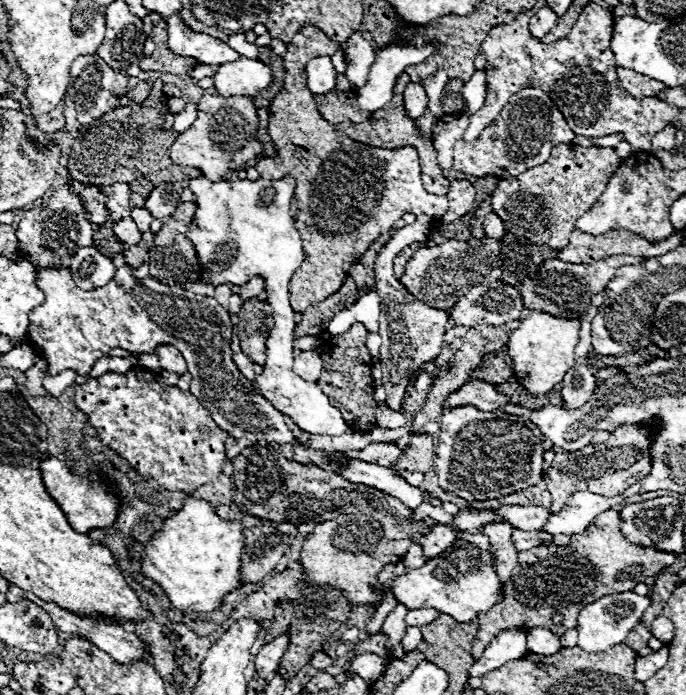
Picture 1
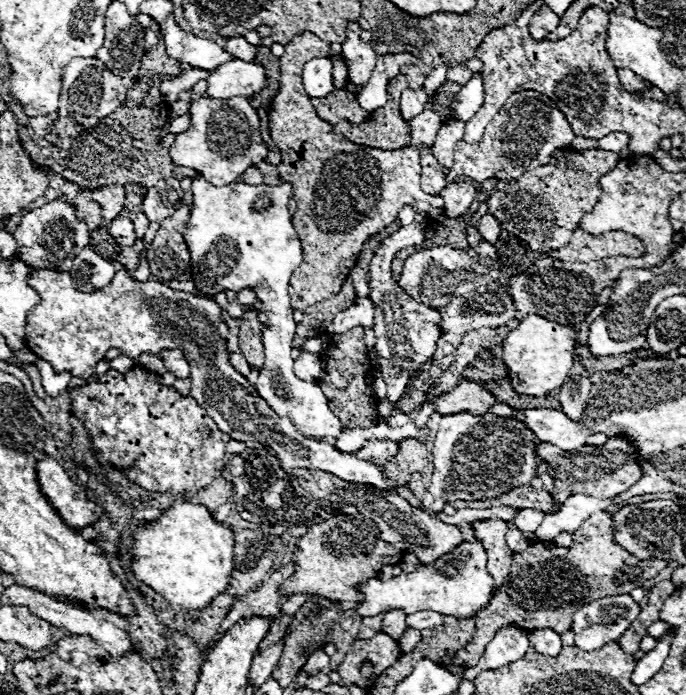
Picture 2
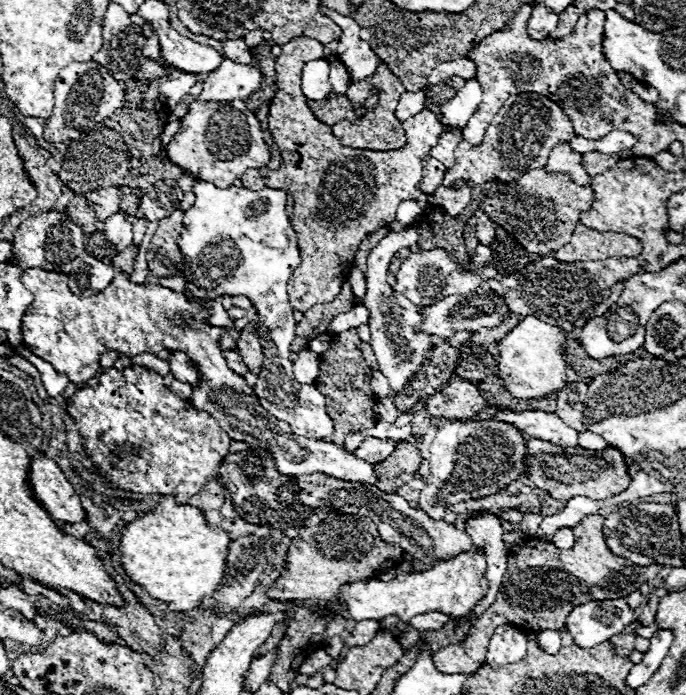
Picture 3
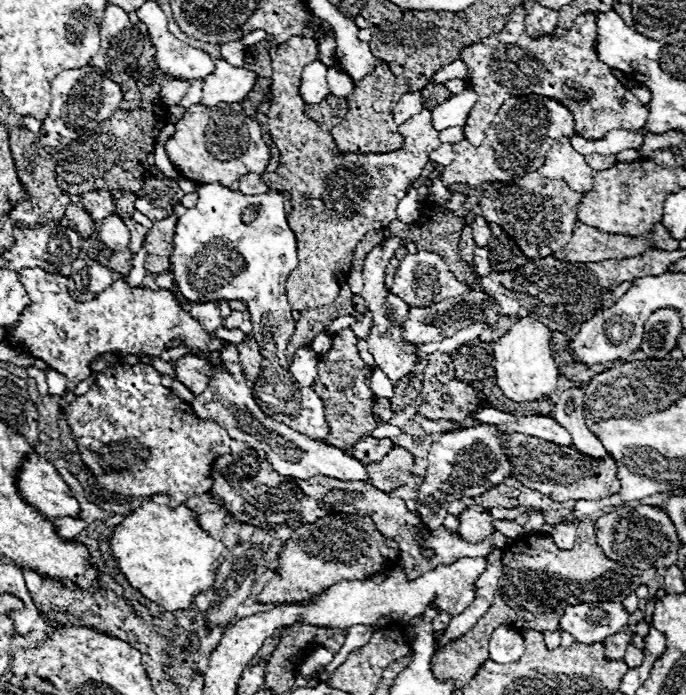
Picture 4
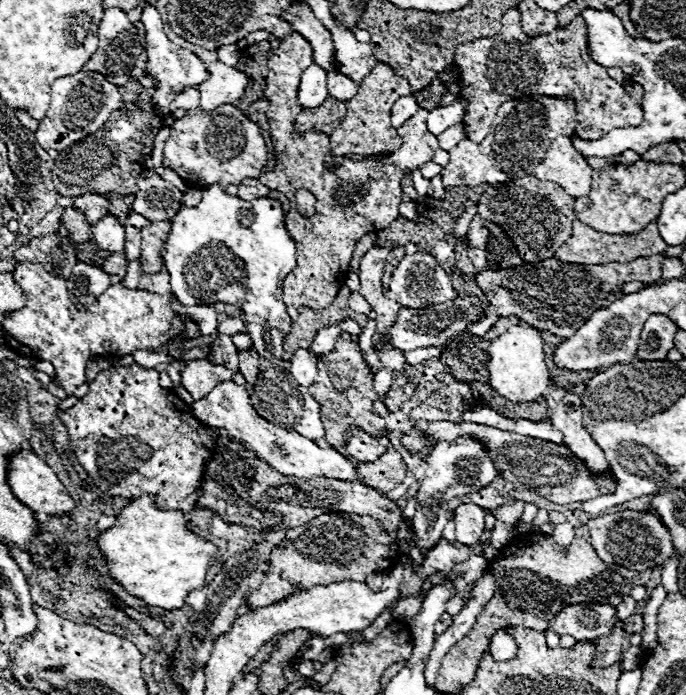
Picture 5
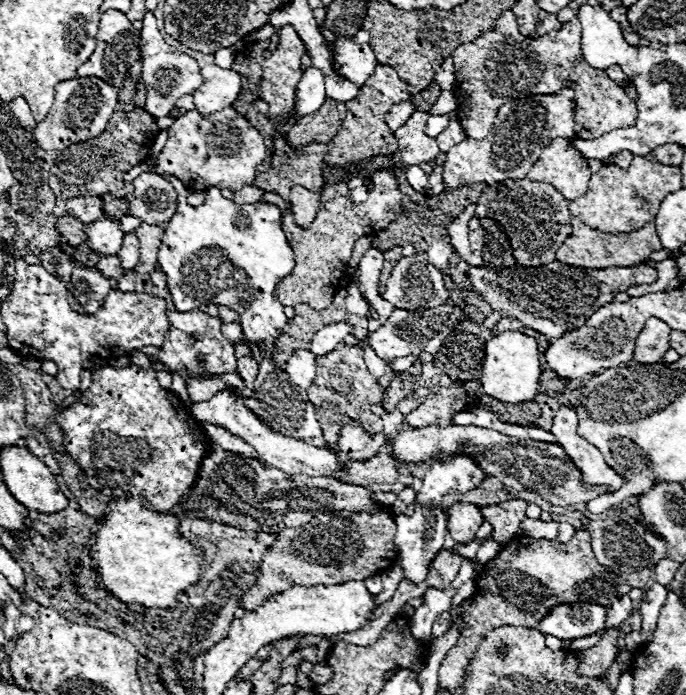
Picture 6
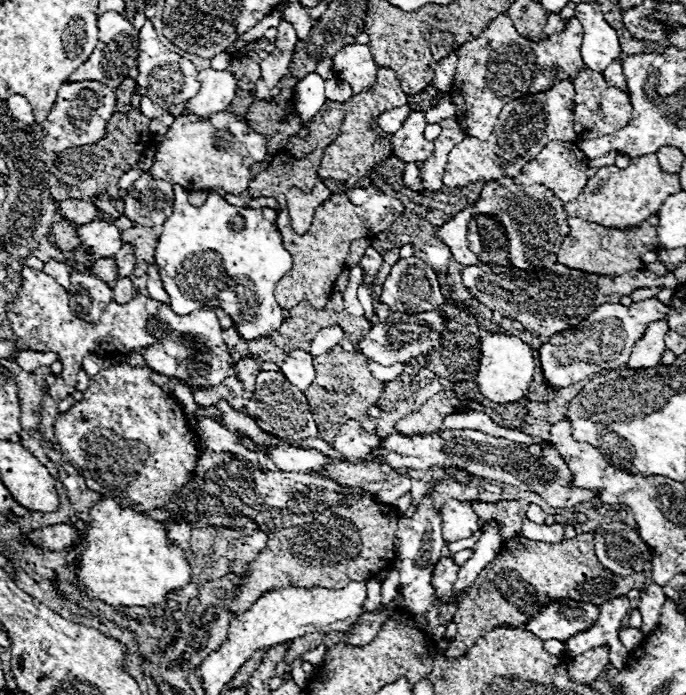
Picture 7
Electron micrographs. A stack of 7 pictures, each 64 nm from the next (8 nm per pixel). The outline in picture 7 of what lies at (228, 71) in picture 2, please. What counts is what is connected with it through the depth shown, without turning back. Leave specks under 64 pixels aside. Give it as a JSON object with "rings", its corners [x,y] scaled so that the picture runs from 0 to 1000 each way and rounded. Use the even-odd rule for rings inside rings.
{"rings":[[[300,98],[289,106],[289,115],[292,115],[292,129],[277,144],[277,153],[274,153],[277,164],[303,170],[306,164],[324,161],[335,153],[335,147],[344,138],[347,121],[332,101]]]}

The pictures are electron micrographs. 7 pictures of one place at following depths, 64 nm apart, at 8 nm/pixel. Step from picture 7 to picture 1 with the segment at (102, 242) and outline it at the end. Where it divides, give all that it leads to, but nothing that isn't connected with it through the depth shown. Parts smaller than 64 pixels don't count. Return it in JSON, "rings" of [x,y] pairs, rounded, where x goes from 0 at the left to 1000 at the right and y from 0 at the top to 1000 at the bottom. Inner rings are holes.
{"rings":[[[181,311],[178,317],[166,319],[163,328],[166,328],[166,337],[172,340],[172,345],[175,345],[178,351],[192,354],[192,351],[201,351],[201,348],[207,345],[207,334],[201,331],[198,319],[192,317],[192,311]]]}

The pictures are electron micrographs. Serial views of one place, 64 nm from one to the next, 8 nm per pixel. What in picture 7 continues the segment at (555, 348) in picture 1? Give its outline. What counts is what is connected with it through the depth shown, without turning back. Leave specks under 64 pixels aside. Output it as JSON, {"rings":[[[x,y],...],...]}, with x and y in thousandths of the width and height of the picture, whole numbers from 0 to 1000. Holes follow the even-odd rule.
{"rings":[[[703,478],[700,481],[700,529],[697,529],[697,538],[694,538],[694,550],[697,553],[697,561],[703,570],[708,570],[711,576],[720,576],[726,581],[738,581],[738,578],[755,578],[755,576],[767,576],[767,567],[770,567],[770,558],[776,553],[776,544],[778,544],[778,532],[781,532],[781,506],[773,501],[773,495],[761,492],[755,483],[735,483],[735,481],[717,481],[717,478]]]}

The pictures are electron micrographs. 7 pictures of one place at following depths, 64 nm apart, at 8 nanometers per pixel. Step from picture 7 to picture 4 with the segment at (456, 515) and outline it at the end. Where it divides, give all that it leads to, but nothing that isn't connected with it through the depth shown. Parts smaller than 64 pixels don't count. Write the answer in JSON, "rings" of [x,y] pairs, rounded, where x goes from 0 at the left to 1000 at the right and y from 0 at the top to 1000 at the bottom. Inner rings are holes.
{"rings":[[[685,728],[682,734],[676,734],[671,740],[671,760],[668,760],[668,768],[676,771],[679,777],[688,777],[688,780],[700,780],[711,771],[717,771],[723,765],[720,754],[717,754],[717,742],[700,731],[700,728]]]}

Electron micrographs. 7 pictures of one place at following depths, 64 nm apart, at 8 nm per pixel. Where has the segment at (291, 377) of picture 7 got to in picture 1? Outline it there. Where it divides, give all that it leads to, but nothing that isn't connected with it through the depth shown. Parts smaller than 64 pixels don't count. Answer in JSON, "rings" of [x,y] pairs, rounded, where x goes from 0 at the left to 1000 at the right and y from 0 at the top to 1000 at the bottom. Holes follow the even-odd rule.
{"rings":[[[437,506],[429,515],[429,535],[449,550],[464,550],[464,544],[469,538],[466,512],[461,506]]]}

